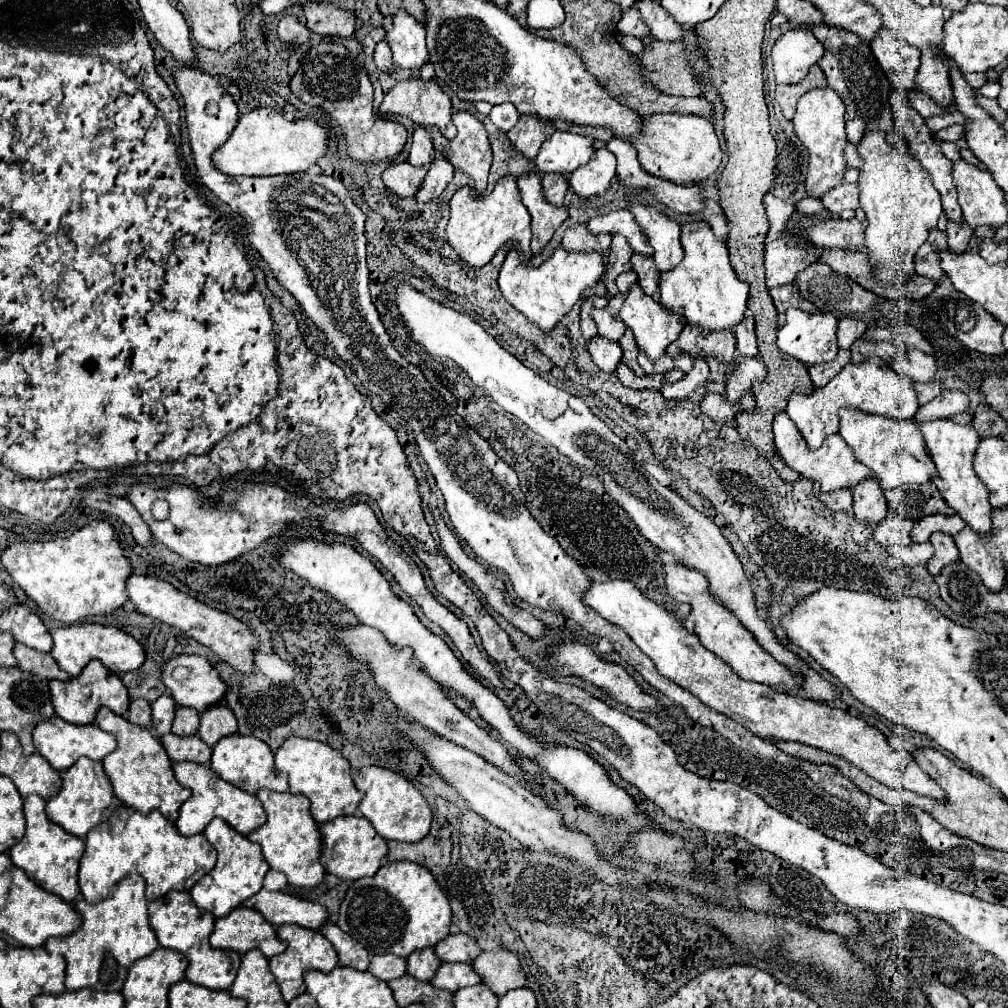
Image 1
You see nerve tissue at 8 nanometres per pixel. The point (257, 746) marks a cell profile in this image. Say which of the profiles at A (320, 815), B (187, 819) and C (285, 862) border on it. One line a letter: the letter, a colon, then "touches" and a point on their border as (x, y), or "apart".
A: touches (280, 773)
B: touches (230, 782)
C: touches (271, 790)

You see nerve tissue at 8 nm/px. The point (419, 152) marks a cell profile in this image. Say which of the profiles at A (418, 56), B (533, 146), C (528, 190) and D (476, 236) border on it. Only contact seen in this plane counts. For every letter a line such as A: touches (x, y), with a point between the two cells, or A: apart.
A: apart
B: apart
C: apart
D: apart

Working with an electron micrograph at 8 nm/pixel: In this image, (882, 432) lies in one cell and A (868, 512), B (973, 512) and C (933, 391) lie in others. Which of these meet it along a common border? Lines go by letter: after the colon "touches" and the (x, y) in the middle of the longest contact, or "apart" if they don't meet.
A: touches (878, 483)
B: touches (928, 452)
C: apart

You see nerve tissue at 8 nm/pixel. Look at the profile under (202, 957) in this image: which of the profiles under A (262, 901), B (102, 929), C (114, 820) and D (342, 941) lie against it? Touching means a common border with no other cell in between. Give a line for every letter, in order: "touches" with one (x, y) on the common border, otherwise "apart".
A: apart
B: touches (150, 926)
C: touches (168, 892)
D: apart

